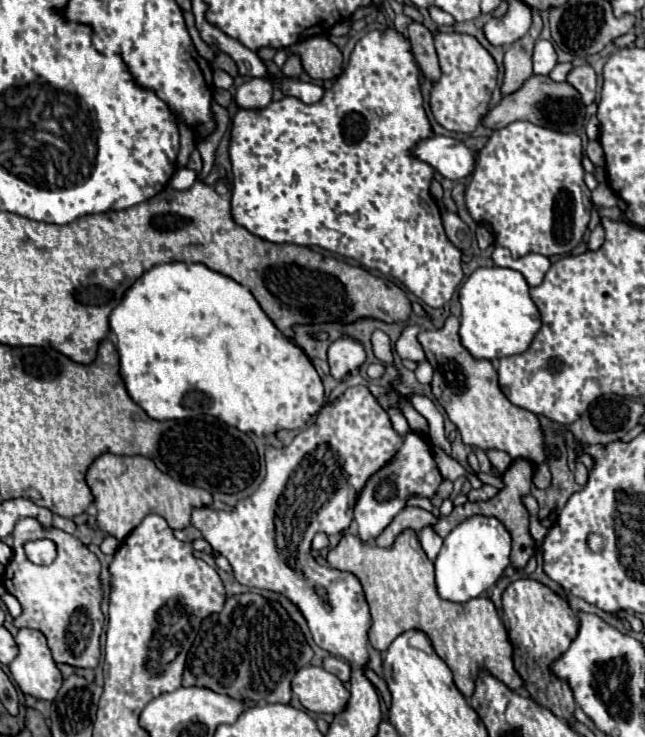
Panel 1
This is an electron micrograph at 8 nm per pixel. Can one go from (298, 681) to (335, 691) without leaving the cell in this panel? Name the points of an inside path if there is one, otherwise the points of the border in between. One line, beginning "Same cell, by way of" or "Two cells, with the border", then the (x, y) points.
Same cell, by way of (310, 671), (326, 682)

